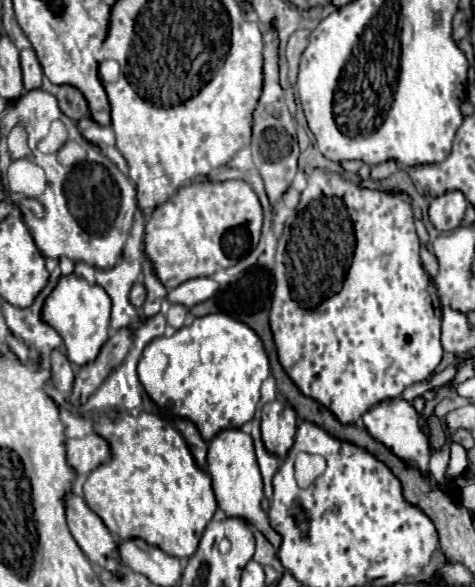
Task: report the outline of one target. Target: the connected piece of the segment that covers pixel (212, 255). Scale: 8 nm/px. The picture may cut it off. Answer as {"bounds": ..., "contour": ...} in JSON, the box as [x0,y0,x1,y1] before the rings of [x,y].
{"bounds":[144,180,262,290],"contour":[[[226,180],[226,182],[192,182],[182,186],[168,202],[154,208],[150,218],[146,220],[146,236],[144,236],[144,254],[154,264],[154,274],[164,284],[166,290],[176,288],[178,284],[198,278],[212,276],[218,270],[230,268],[248,256],[260,240],[262,228],[262,206],[254,192],[254,188],[244,180]]]}

